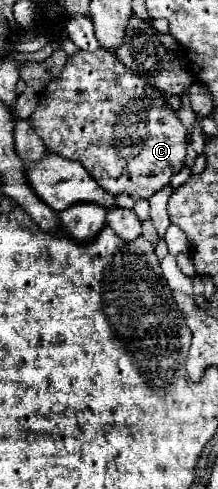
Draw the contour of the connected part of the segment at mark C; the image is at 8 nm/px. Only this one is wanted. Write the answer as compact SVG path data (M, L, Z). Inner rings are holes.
M98 49L94 53L78 51L76 55L70 55L60 75L56 75L56 79L52 79L52 83L48 83L40 93L38 107L30 115L28 123L40 135L50 153L82 163L96 183L114 197L126 193L132 199L150 199L184 167L186 129L176 111L166 105L162 91L150 87L106 49Z

